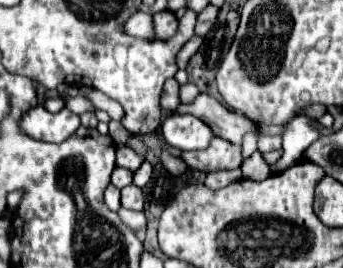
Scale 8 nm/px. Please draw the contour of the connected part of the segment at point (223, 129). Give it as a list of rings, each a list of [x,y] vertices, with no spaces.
[[[197,94],[197,98],[191,104],[179,104],[179,114],[193,114],[207,122],[215,136],[225,138],[233,144],[241,144],[243,132],[253,130],[253,122],[247,122],[247,118],[239,116],[235,110],[225,108],[219,100],[215,100],[209,94]]]

